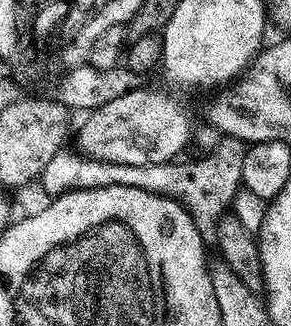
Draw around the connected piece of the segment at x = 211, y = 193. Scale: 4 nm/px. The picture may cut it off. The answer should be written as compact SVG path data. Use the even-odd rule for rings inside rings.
M221 136L212 153L197 161L177 159L166 163L142 163L141 165L110 163L98 160L81 150L64 147L52 157L43 169L38 181L48 195L67 193L71 189L93 189L94 187L124 186L138 187L142 191L160 193L164 197L175 197L194 219L205 246L216 245L218 227L231 210L232 200L242 188L242 162L246 160L249 142L237 137Z

